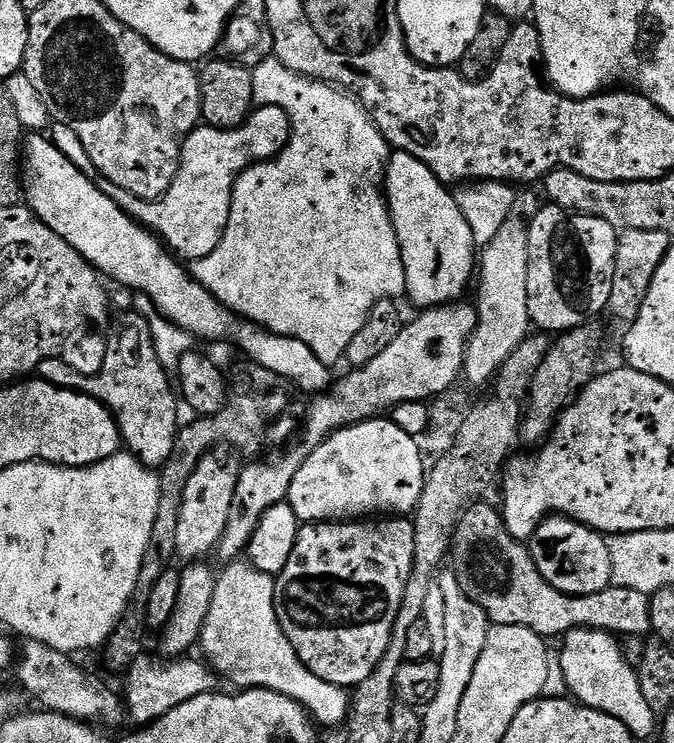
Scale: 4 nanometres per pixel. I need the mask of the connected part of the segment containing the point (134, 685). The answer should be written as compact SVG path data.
M151 654L139 656L126 673L128 681L124 684L123 699L126 701L126 712L137 720L137 725L147 726L162 719L174 706L182 706L182 702L190 702L190 698L198 698L207 692L217 691L216 676L200 660L192 658L172 658L155 660Z

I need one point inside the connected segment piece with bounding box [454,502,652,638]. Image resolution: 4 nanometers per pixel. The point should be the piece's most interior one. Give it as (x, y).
(499, 573)

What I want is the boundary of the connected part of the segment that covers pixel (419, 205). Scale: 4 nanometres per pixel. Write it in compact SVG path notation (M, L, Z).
M396 152L394 168L395 164L396 176L388 174L384 178L384 199L391 209L392 225L402 254L402 266L406 270L407 299L412 299L420 310L459 301L468 283L471 280L473 283L474 269L478 264L478 245L474 242L474 234L470 234L470 222L466 222L455 195L425 164L418 162L418 158L405 152Z

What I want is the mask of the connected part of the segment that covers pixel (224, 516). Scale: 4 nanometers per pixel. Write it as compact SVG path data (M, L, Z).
M213 450L194 466L194 474L190 474L190 482L186 482L186 494L182 494L182 510L178 510L176 555L181 561L200 562L219 549L226 522L230 522L230 506L242 467L241 461L235 458L231 451Z

